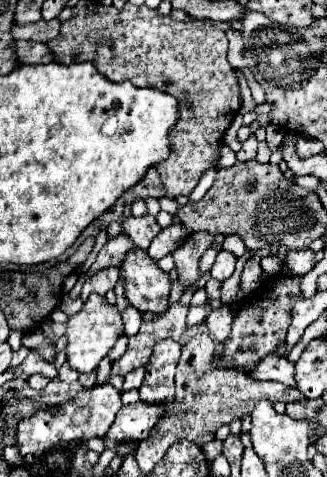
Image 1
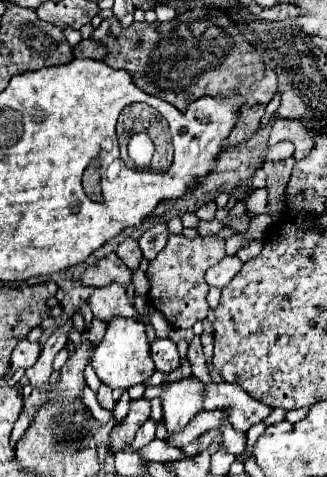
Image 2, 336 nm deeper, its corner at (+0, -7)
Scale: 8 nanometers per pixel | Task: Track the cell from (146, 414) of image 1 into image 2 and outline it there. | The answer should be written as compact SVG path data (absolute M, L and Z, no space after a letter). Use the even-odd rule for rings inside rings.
M232 382L204 384L204 408L228 408L230 424L242 432L262 422L272 412L272 408L260 404L258 400L248 396L238 384Z

